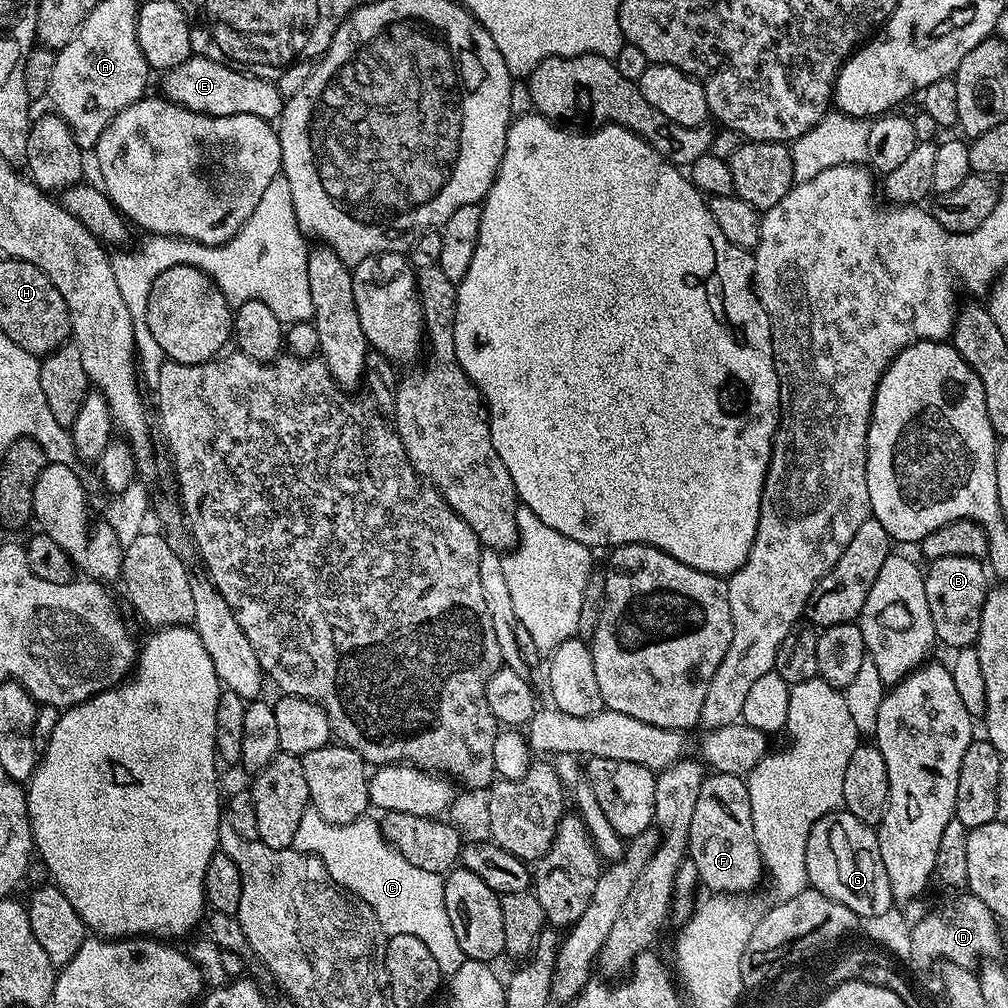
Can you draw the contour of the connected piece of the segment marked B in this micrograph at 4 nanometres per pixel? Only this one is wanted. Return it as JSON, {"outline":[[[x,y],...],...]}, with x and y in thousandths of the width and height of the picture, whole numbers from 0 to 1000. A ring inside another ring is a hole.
{"outline":[[[957,552],[931,554],[920,563],[917,567],[919,597],[923,601],[930,636],[943,645],[965,642],[972,624],[972,610],[982,586],[981,564],[972,556]]]}

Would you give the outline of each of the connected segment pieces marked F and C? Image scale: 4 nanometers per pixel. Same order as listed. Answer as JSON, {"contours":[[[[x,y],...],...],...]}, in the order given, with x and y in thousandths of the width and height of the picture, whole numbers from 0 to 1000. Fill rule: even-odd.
{"contours":[[[[706,766],[699,769],[692,784],[692,796],[688,796],[688,812],[685,812],[682,852],[687,854],[695,878],[702,880],[706,887],[742,887],[746,880],[760,869],[758,852],[750,841],[748,819],[744,808],[744,788],[738,770],[719,766]]],[[[309,804],[300,808],[296,824],[292,827],[290,841],[314,849],[323,859],[327,871],[342,885],[359,891],[371,903],[382,929],[411,927],[427,942],[431,954],[435,954],[438,965],[447,970],[462,951],[446,910],[442,908],[442,887],[440,869],[436,865],[415,863],[407,859],[403,851],[381,833],[377,818],[372,813],[358,812],[346,817],[328,817],[314,806]]]]}

